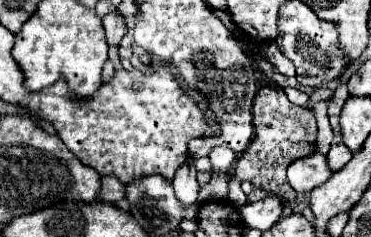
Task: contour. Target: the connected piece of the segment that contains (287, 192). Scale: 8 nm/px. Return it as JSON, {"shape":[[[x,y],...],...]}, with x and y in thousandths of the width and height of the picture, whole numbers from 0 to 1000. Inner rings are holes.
{"shape":[[[747,359],[704,367],[687,409],[687,443],[682,443],[687,578],[633,688],[633,713],[628,713],[633,755],[650,772],[671,764],[682,789],[709,797],[763,848],[801,840],[790,789],[774,772],[768,722],[790,679],[849,646],[854,511],[849,511],[844,443],[854,443],[860,426],[881,426],[887,409],[898,409],[898,384],[860,367],[833,401],[833,435],[822,451],[811,451],[811,443],[790,443],[757,367],[747,367]]]}

